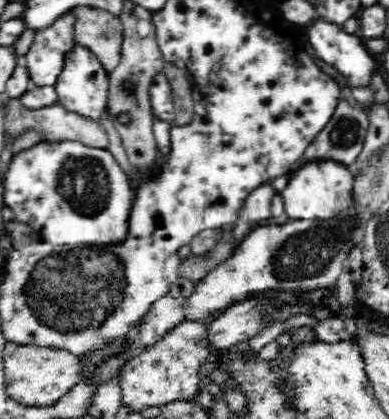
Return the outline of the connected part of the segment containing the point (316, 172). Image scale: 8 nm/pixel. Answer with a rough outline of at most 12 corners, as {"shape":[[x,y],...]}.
{"shape":[[307,163],[280,195],[296,222],[331,221],[355,205],[354,177]]}

